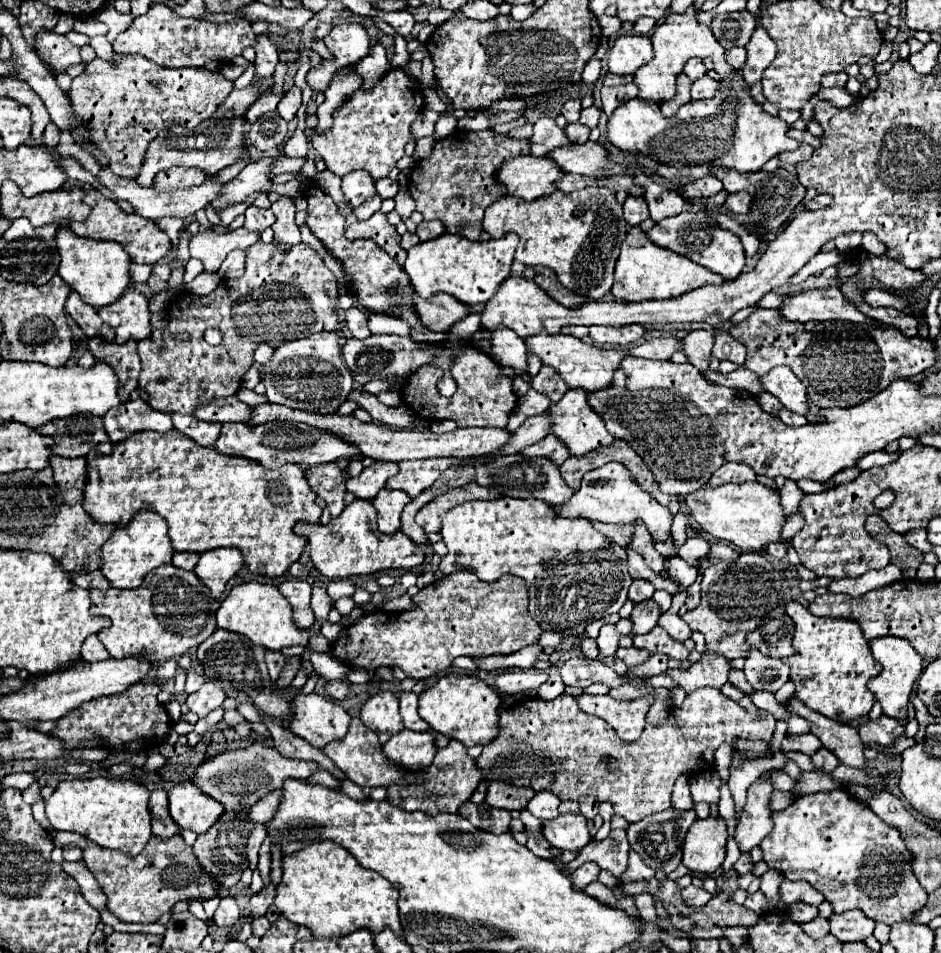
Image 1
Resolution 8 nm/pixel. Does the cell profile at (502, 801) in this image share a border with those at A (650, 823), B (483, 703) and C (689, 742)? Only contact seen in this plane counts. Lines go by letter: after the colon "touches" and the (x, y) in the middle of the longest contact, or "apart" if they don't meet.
A: apart
B: apart
C: touches (514, 785)

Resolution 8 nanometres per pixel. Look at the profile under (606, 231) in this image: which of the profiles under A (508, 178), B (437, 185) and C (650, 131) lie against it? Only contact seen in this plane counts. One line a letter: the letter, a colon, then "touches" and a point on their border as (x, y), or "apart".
A: touches (532, 200)
B: touches (486, 208)
C: apart

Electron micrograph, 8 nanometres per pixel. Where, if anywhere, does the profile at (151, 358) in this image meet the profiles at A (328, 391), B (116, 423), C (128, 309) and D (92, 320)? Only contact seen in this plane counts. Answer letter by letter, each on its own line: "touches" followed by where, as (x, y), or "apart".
A: touches (309, 334)
B: touches (157, 409)
C: touches (147, 337)
D: apart

